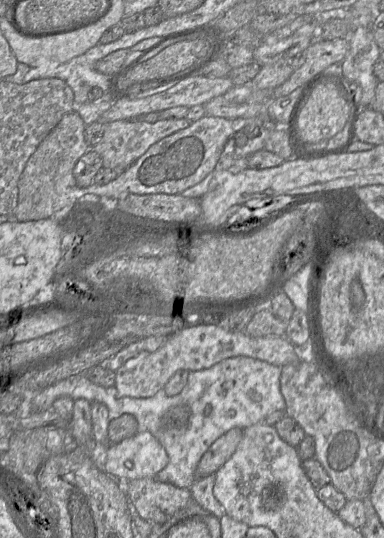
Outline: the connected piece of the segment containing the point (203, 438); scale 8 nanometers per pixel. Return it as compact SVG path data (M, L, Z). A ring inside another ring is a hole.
M236 356L224 359L210 368L190 371L187 384L175 396L168 396L162 388L154 396L134 398L122 396L115 386L102 387L92 383L85 375L77 374L50 385L41 392L26 399L26 410L20 413L44 412L50 410L59 397L70 397L73 400L86 399L89 402L104 404L110 413L110 421L122 414L133 415L139 424L139 432L150 432L165 448L168 465L155 478L178 488L190 489L195 481L197 466L209 447L230 429L248 428L262 422L271 412L286 409L280 391L280 366L247 356ZM188 405L190 417L185 430L174 430L164 427L163 414L172 407Z

